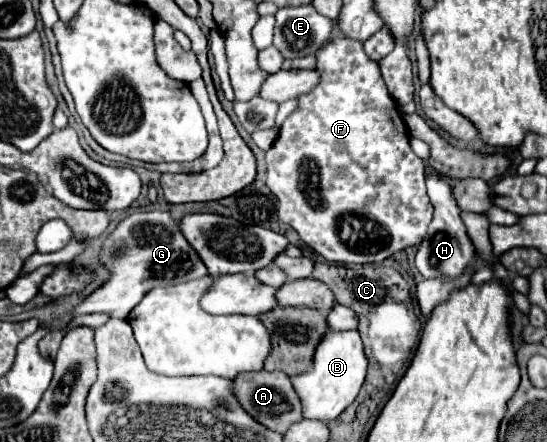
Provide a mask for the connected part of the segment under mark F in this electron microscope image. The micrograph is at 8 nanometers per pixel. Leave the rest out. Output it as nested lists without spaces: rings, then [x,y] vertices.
[[[333,38],[327,42],[325,48],[317,52],[317,70],[321,70],[321,82],[309,92],[299,98],[299,110],[293,112],[281,126],[279,136],[275,144],[267,150],[267,186],[279,200],[279,220],[289,224],[297,230],[299,238],[313,248],[317,254],[321,254],[329,262],[339,264],[379,264],[387,258],[391,258],[395,252],[401,252],[409,246],[419,246],[423,236],[427,234],[427,226],[431,224],[433,216],[433,204],[429,202],[429,196],[425,192],[425,162],[413,154],[409,146],[409,132],[407,126],[397,110],[395,100],[391,100],[391,94],[387,92],[387,86],[383,84],[383,78],[379,76],[379,66],[373,62],[365,50],[363,44],[351,38]]]

